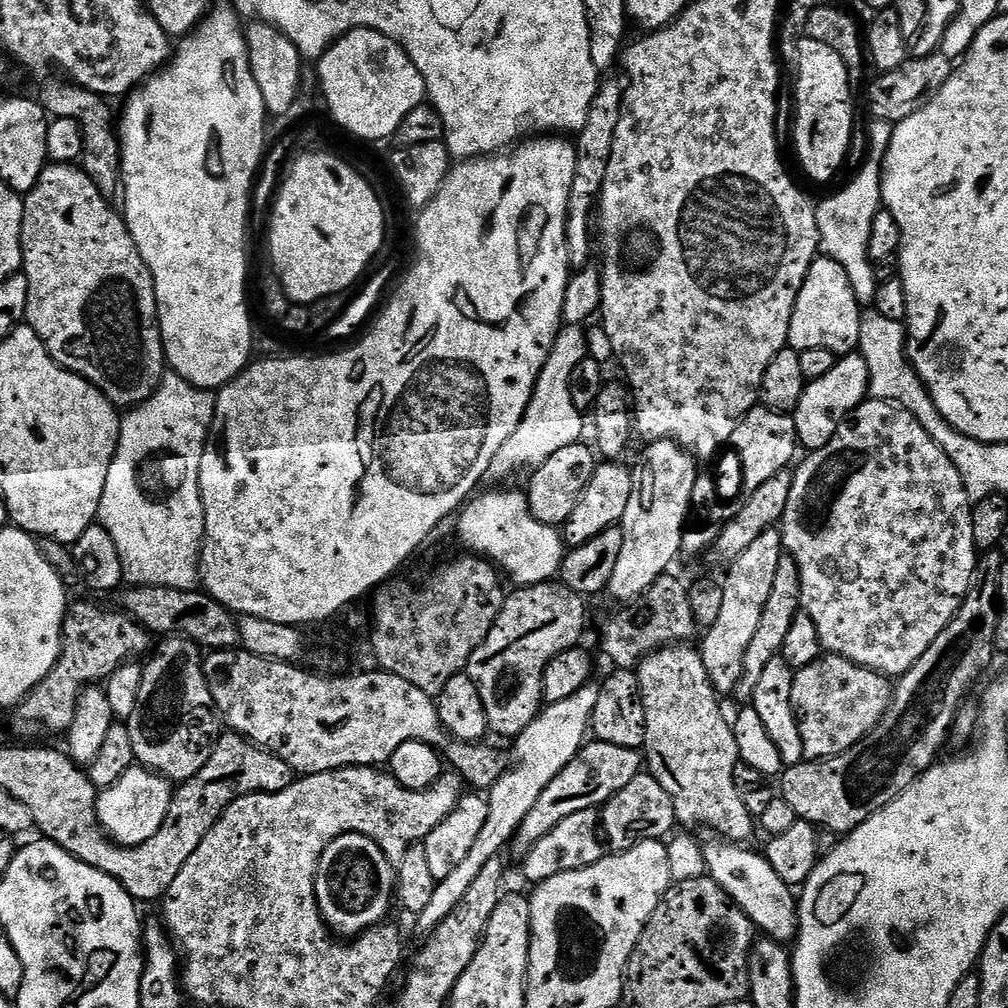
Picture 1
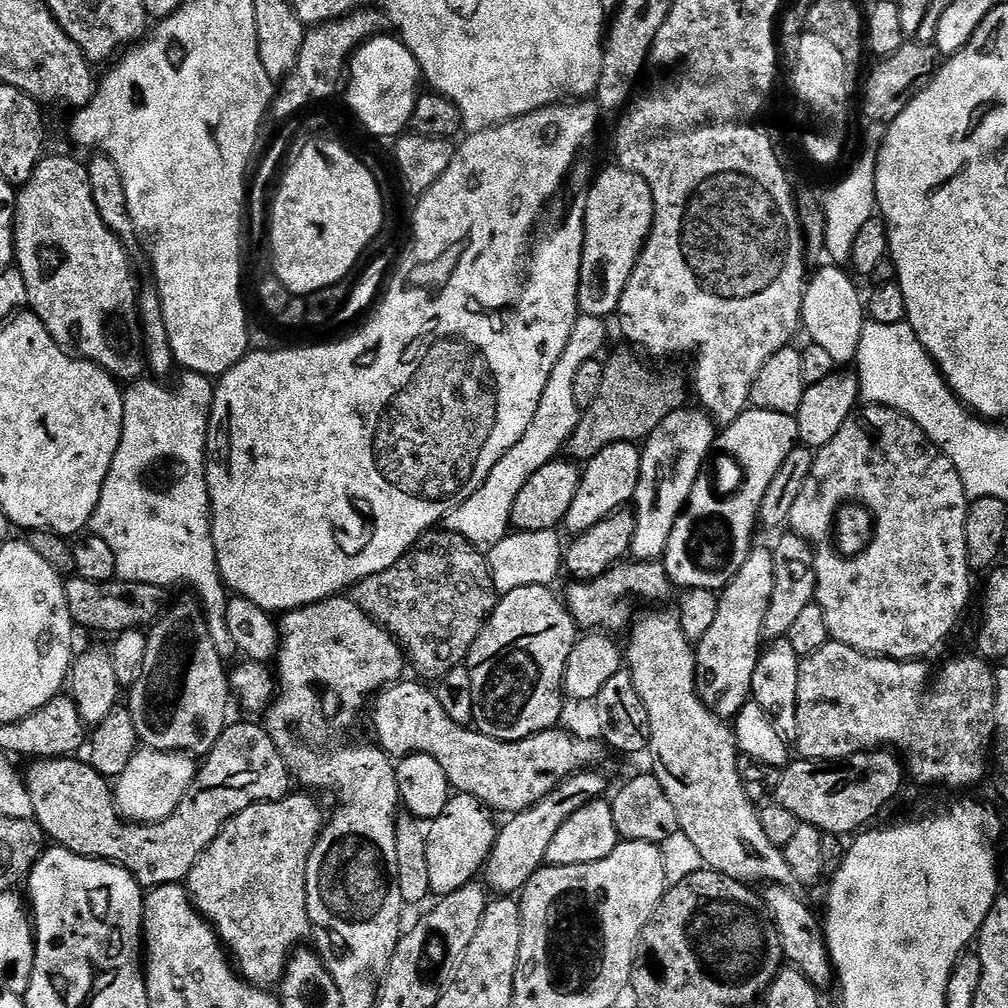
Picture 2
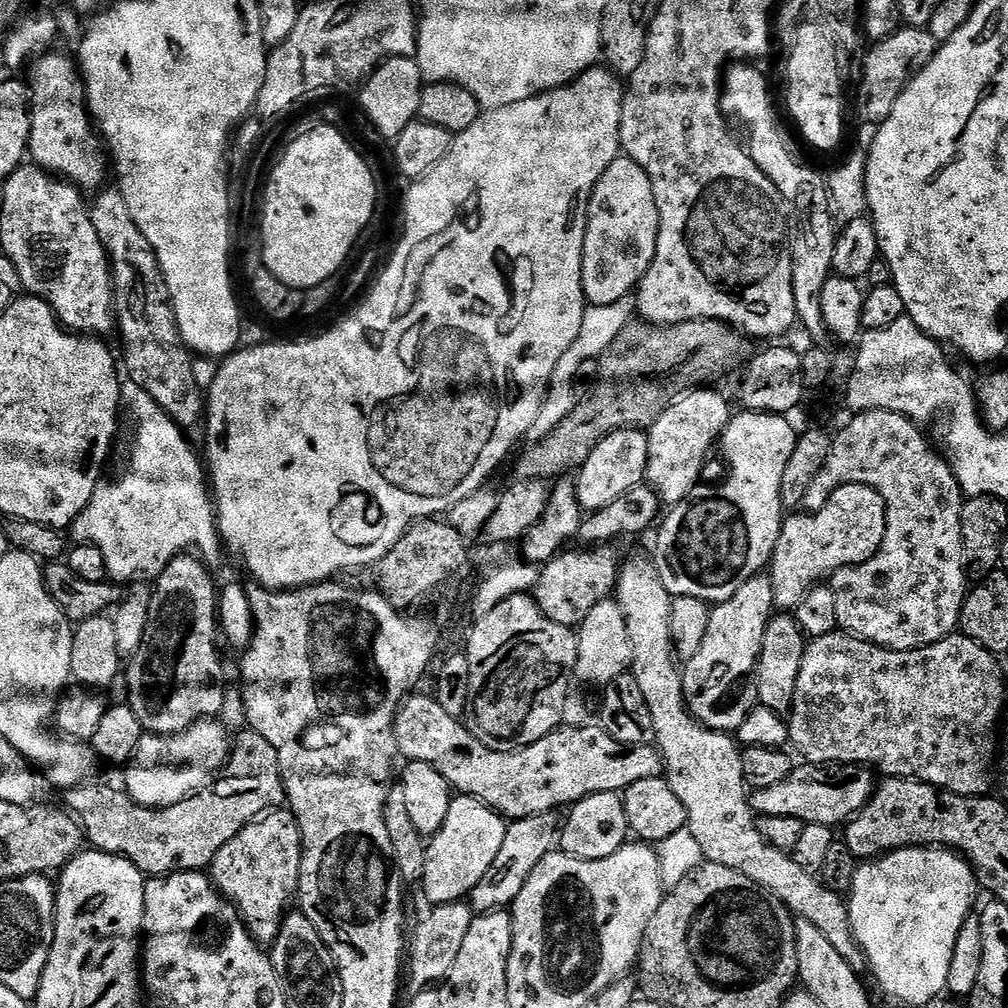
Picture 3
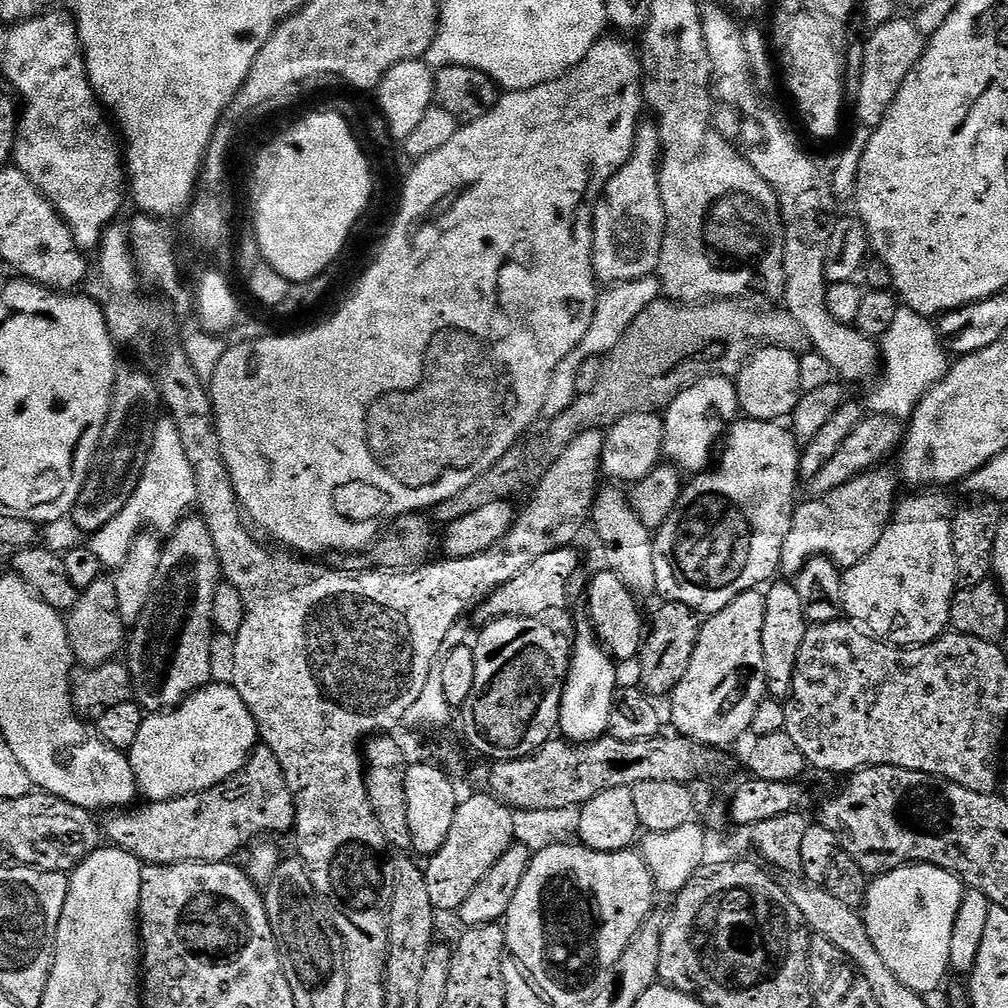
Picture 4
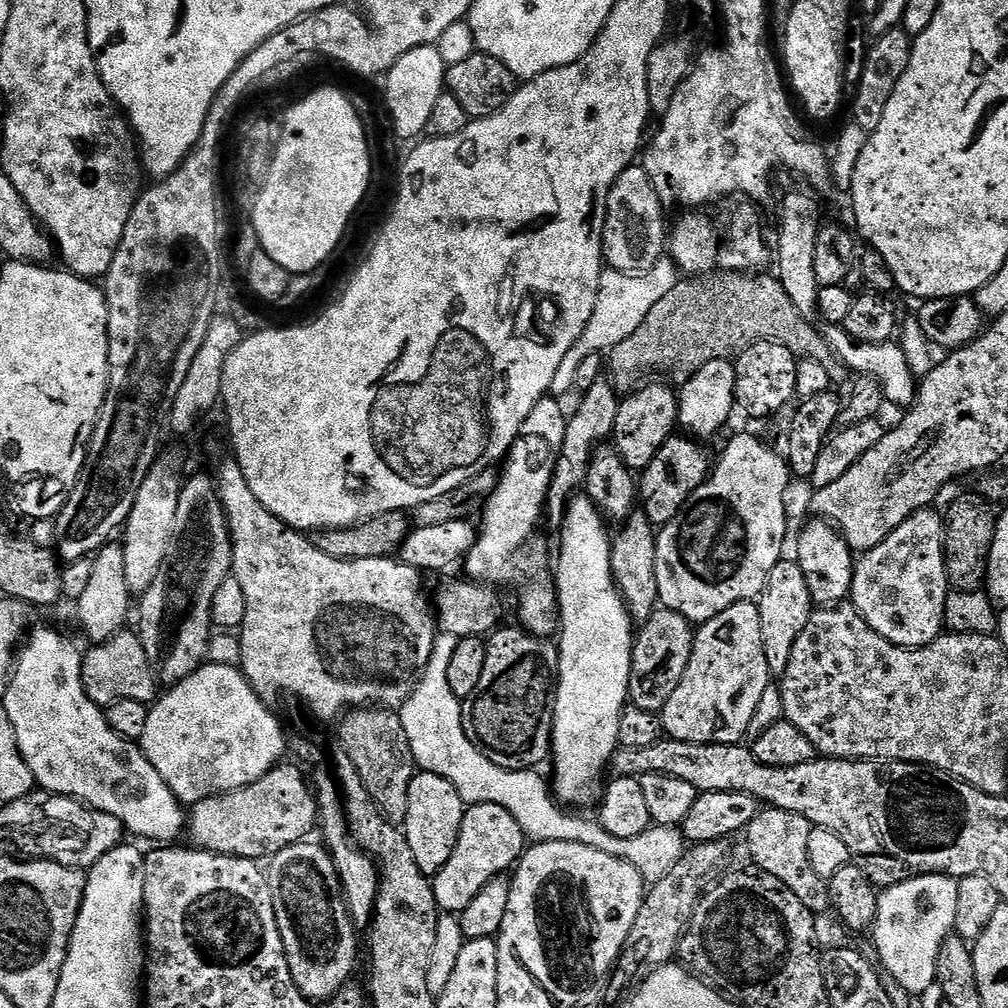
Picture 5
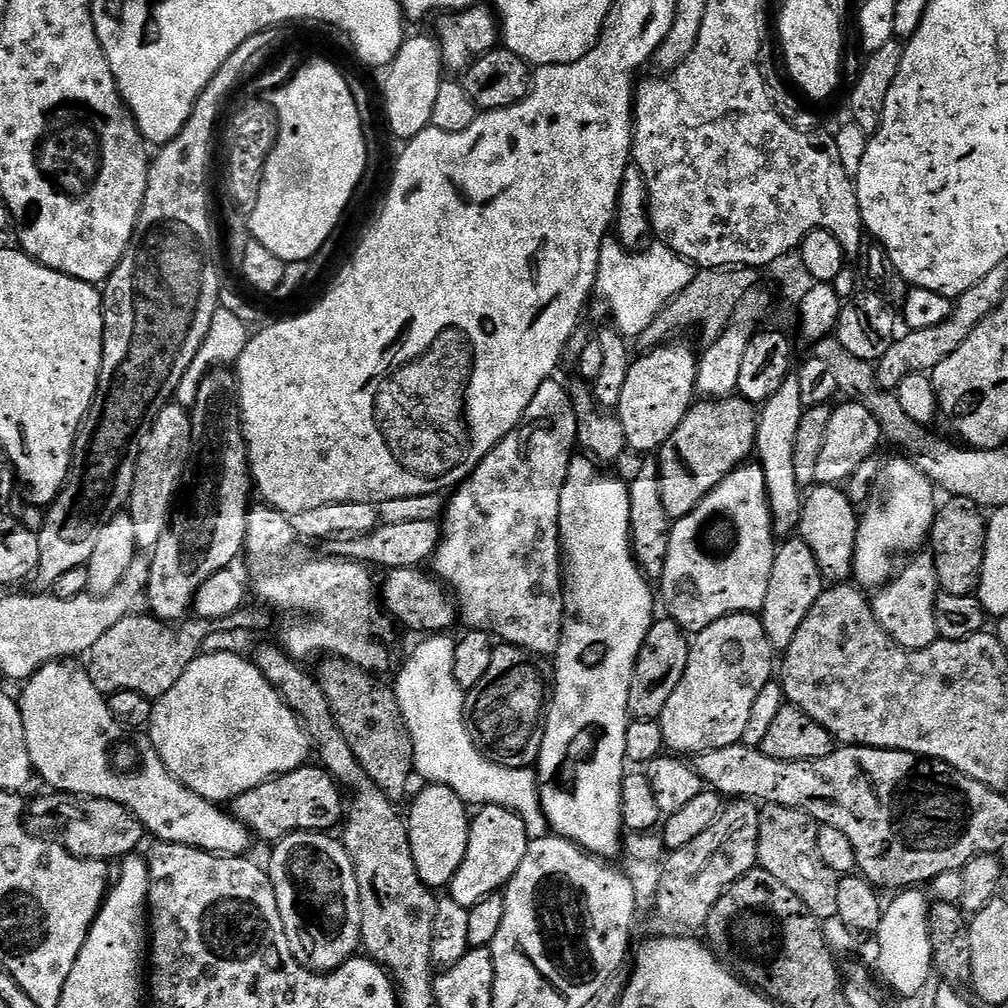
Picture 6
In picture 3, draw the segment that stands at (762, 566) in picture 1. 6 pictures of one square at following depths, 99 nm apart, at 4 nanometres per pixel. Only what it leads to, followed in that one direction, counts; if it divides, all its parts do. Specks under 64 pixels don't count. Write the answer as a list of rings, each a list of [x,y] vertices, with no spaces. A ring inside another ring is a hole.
[[[764,574],[750,578],[734,598],[712,608],[706,638],[702,638],[698,654],[682,668],[684,697],[694,719],[716,732],[739,733],[742,722],[758,703],[756,667],[762,638],[773,615],[774,590],[771,579]]]

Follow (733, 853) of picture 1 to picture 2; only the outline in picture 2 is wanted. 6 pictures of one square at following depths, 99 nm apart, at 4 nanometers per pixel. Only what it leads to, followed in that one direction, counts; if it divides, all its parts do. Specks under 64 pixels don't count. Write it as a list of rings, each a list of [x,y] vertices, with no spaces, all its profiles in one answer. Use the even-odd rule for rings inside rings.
[[[773,884],[765,887],[762,892],[764,907],[776,924],[778,936],[782,942],[785,961],[791,967],[797,968],[806,979],[818,990],[833,987],[834,973],[832,959],[828,953],[828,944],[824,940],[824,929],[819,915],[808,909],[808,904],[800,896],[792,893],[791,887],[783,884]]]

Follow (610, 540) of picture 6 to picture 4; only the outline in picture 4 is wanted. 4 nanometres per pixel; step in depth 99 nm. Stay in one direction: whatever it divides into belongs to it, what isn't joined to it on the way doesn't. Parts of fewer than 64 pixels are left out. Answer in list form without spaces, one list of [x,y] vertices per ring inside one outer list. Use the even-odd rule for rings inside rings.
[[[587,630],[575,637],[572,665],[568,671],[568,681],[564,683],[562,706],[560,707],[560,727],[563,739],[578,744],[589,740],[599,740],[605,735],[618,691],[616,684],[617,661],[606,651],[595,631]]]

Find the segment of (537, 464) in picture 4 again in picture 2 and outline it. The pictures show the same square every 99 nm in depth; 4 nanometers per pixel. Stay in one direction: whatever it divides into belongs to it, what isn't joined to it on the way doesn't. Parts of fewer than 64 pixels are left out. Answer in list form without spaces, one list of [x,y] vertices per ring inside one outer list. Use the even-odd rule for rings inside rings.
[[[635,351],[632,352],[616,352],[605,362],[600,389],[592,405],[583,409],[578,426],[566,445],[567,455],[573,461],[592,460],[603,448],[618,442],[645,441],[668,415],[689,403],[690,384],[685,377],[683,380],[676,372],[655,372],[643,364],[645,361]]]

